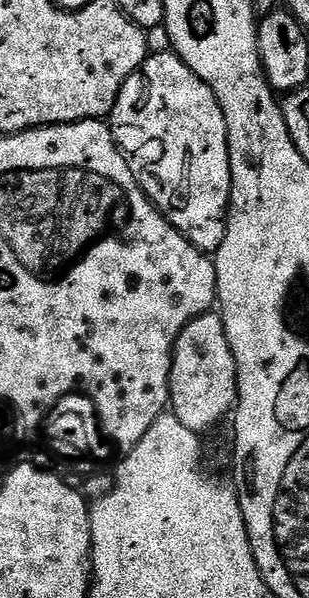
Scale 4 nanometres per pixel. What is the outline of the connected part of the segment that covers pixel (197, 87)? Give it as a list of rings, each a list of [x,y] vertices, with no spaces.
[[[173,51],[152,52],[147,60],[139,66],[139,70],[133,75],[129,75],[127,82],[121,87],[121,91],[115,100],[115,105],[111,108],[109,114],[109,124],[111,126],[111,134],[115,137],[115,144],[118,145],[120,150],[129,158],[131,169],[135,173],[135,178],[139,181],[143,192],[147,194],[147,198],[149,198],[150,201],[154,203],[155,208],[159,210],[160,215],[162,215],[177,232],[187,237],[189,243],[193,243],[193,247],[197,247],[202,253],[208,255],[214,254],[215,250],[221,247],[221,243],[225,239],[225,231],[227,230],[227,211],[231,203],[231,164],[229,163],[225,115],[221,111],[221,107],[217,103],[213,91]]]

